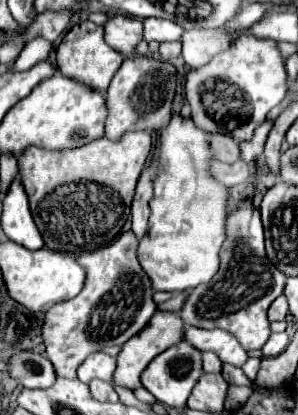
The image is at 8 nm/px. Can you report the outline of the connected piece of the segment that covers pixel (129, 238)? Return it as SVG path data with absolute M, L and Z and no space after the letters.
M124 232L110 246L80 252L78 260L86 268L82 292L72 300L50 308L44 322L46 354L54 364L56 376L76 380L78 366L92 352L100 352L106 346L122 346L126 340L138 334L156 312L156 304L152 300L154 288L148 274L138 264L136 248L138 240L132 236L132 232Z

